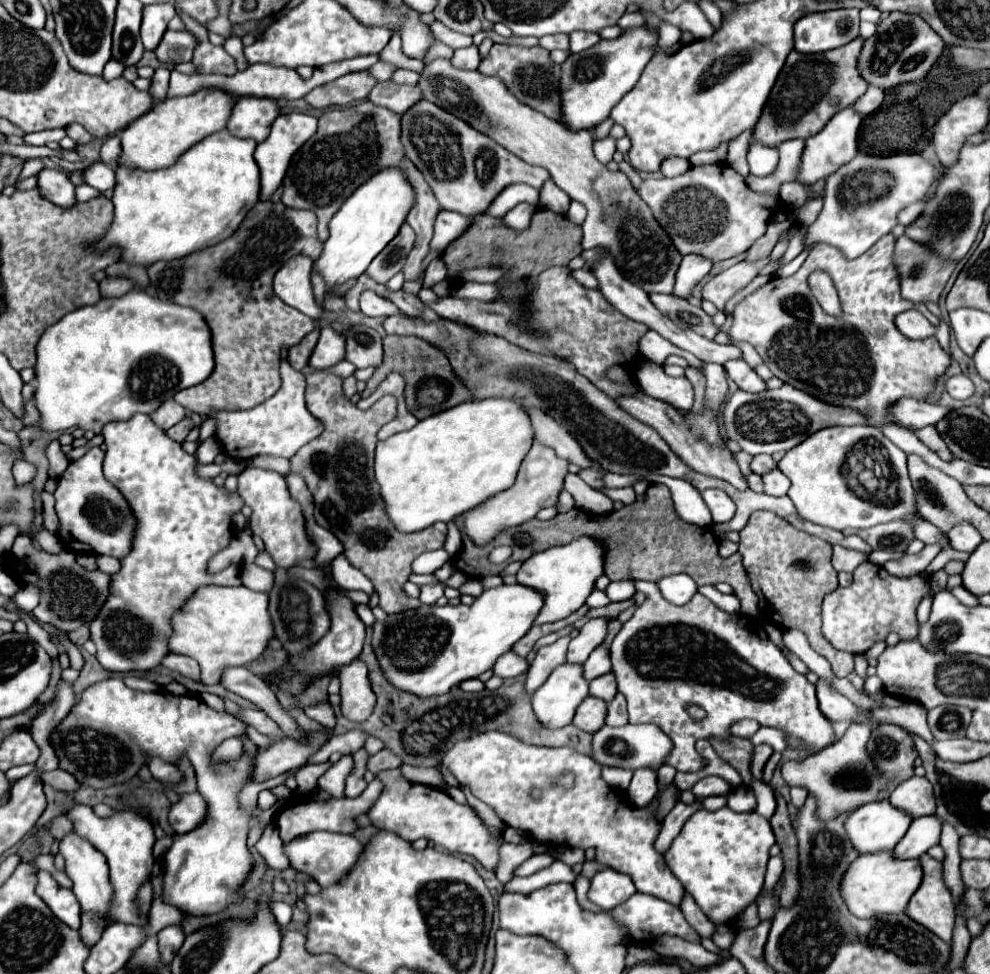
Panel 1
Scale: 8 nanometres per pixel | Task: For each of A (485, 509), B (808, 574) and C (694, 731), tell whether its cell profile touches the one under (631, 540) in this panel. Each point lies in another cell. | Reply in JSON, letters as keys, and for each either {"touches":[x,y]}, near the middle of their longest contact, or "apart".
{"A":{"touches":[567,511]},"B":{"touches":[749,583]},"C":{"touches":[749,615]}}

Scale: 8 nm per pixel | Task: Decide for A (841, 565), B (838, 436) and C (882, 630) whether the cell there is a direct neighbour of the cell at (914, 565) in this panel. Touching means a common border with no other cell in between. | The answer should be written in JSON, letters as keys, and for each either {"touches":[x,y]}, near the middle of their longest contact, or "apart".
{"A":"apart","B":{"touches":[937,542]},"C":{"touches":[899,575]}}

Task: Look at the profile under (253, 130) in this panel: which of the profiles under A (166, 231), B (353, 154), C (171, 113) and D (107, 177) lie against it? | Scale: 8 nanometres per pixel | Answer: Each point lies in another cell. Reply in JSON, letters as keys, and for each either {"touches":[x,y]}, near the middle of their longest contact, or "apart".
{"A":{"touches":[240,137]},"B":"apart","C":{"touches":[230,115]},"D":"apart"}

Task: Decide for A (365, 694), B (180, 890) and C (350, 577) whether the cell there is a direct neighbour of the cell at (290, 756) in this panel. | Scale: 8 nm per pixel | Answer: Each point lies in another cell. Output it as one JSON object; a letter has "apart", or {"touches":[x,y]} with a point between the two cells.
{"A":"apart","B":{"touches":[252,768]},"C":"apart"}

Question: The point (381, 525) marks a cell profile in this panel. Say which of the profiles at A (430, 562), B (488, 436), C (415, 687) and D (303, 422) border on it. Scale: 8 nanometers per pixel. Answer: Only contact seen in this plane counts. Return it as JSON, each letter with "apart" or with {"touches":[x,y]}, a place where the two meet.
{"A":{"touches":[420,555]},"B":{"touches":[383,502]},"C":{"touches":[404,610]},"D":{"touches":[312,415]}}

